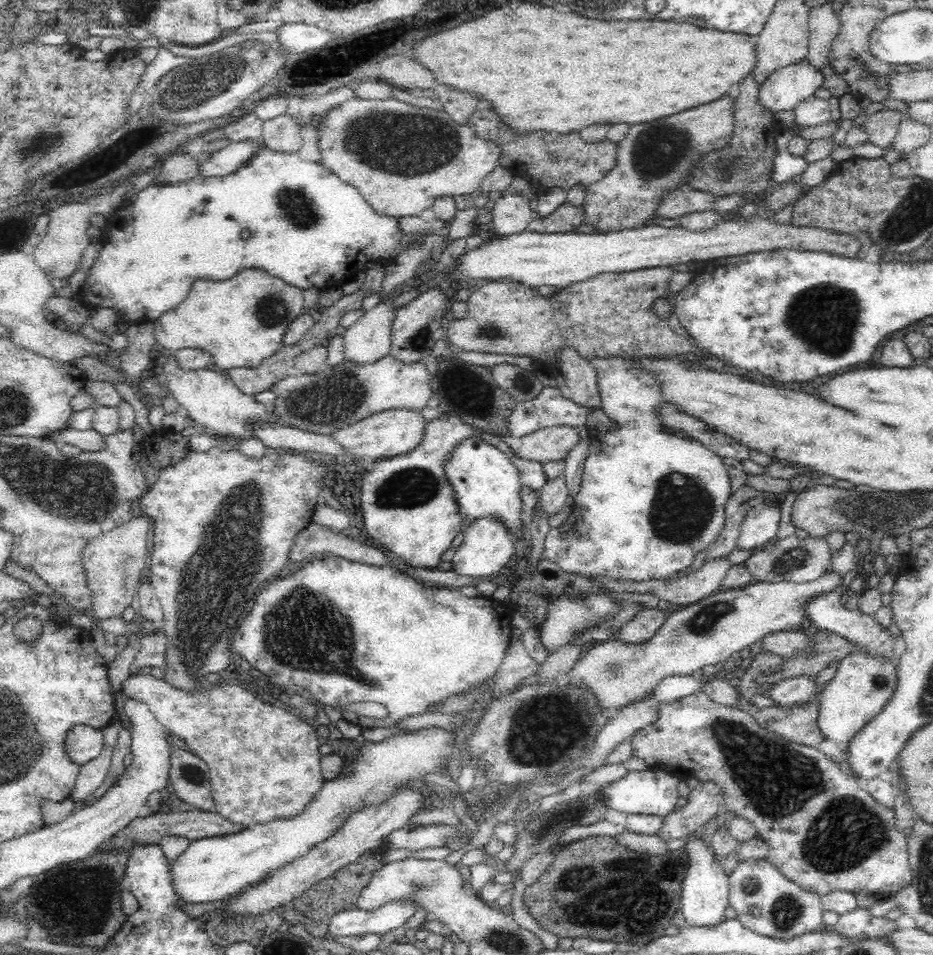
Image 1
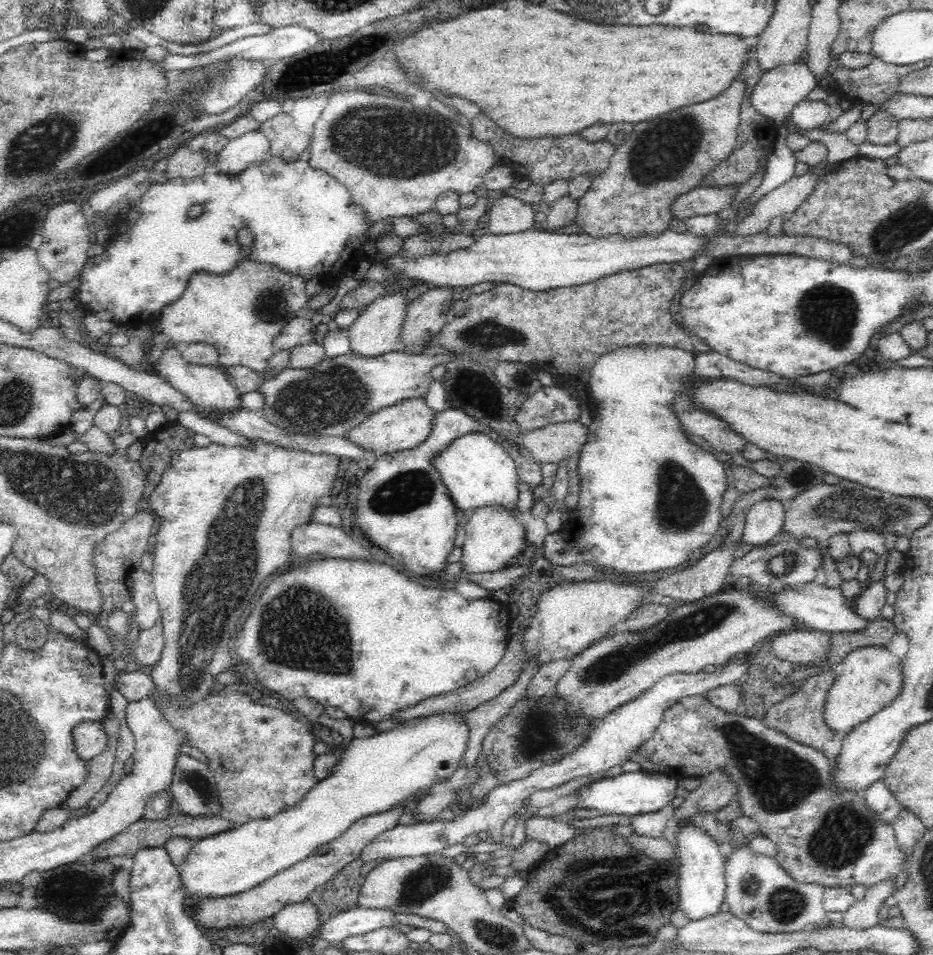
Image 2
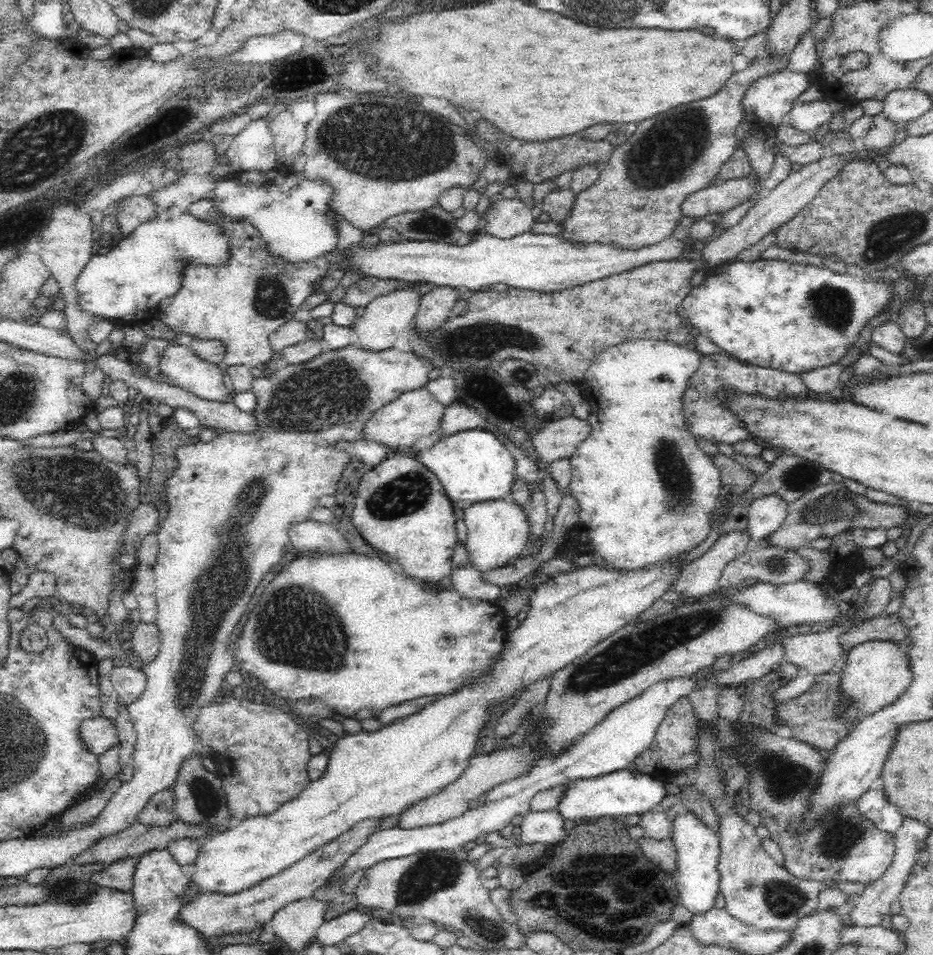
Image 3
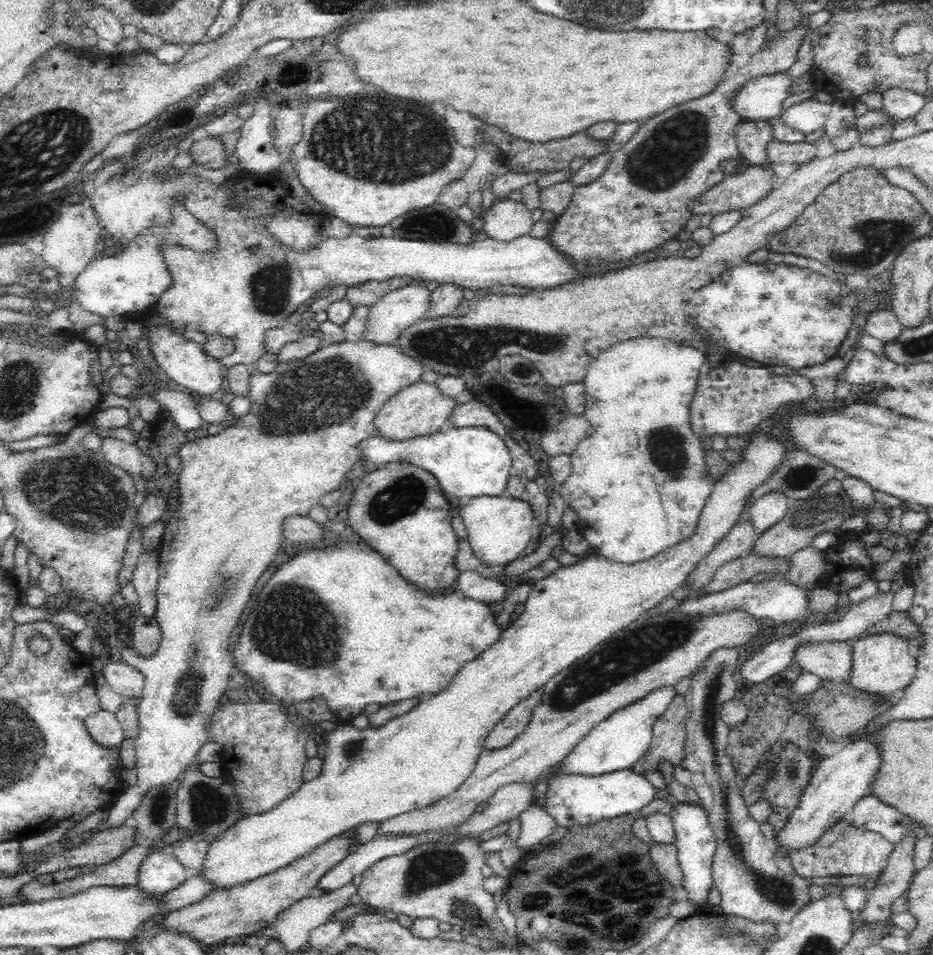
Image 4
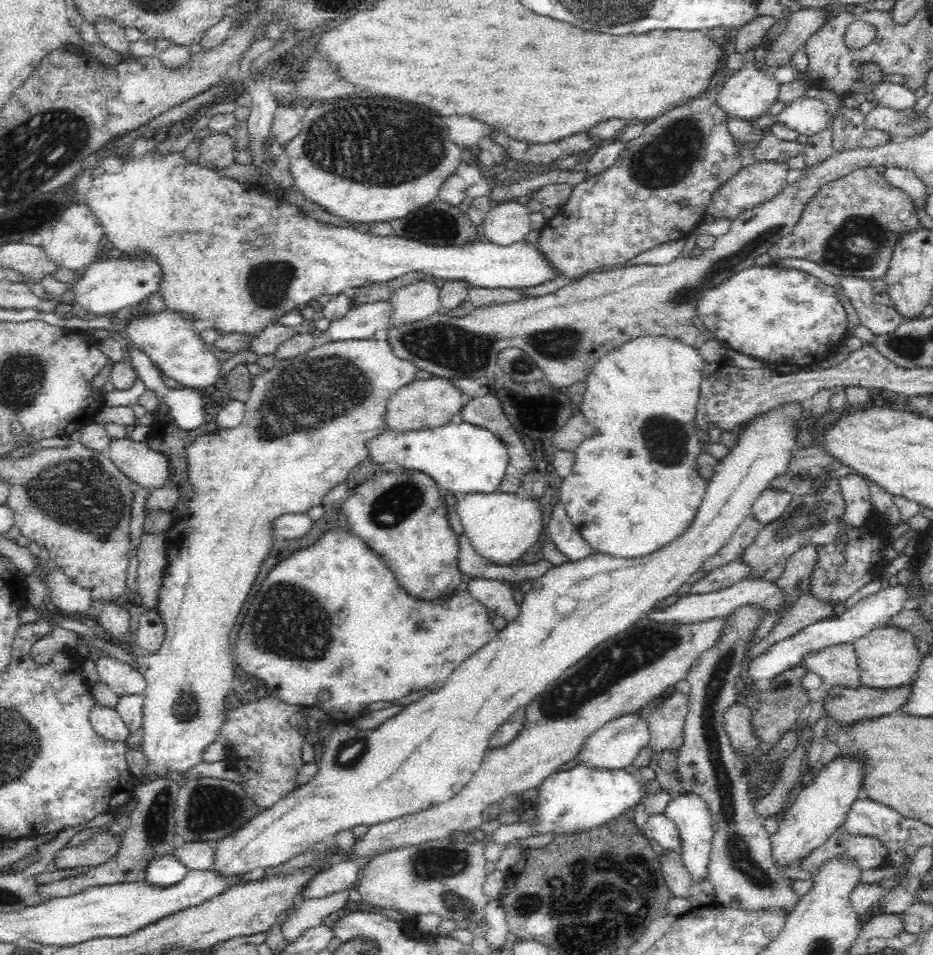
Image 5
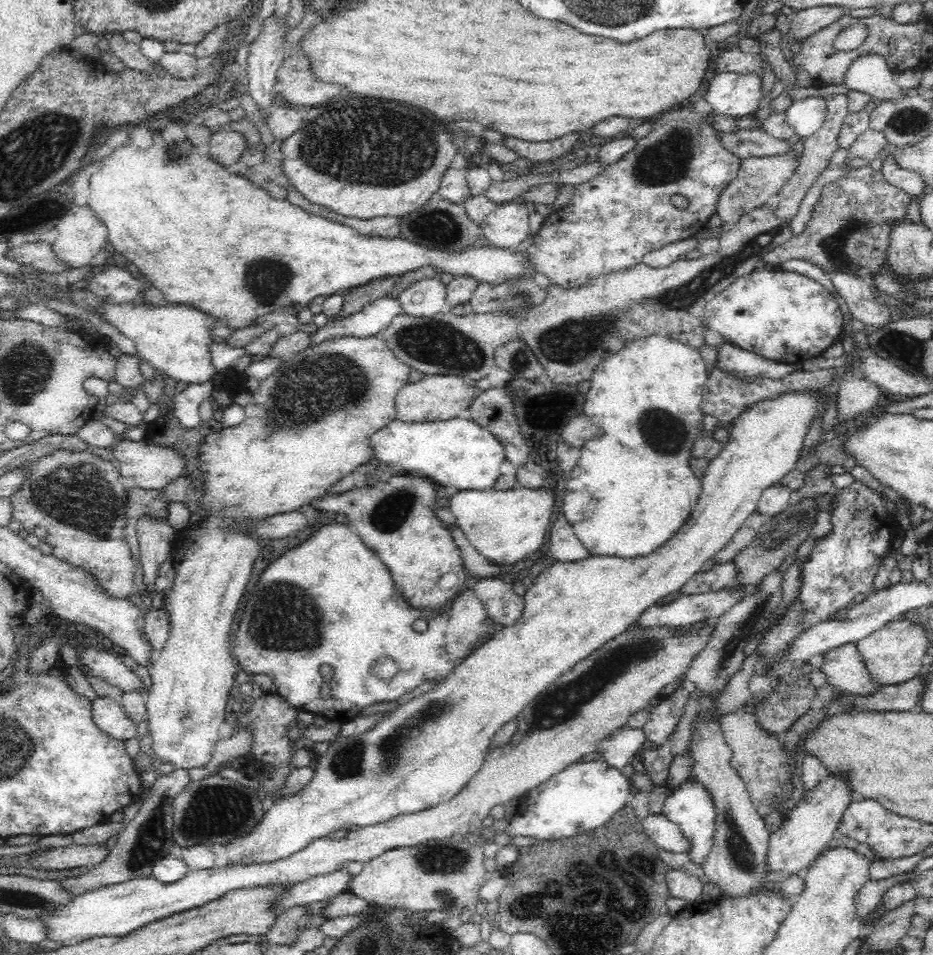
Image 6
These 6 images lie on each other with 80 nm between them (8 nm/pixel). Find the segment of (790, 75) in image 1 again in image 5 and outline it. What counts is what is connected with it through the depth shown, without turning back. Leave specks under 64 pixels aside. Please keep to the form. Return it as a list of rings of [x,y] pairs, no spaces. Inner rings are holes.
[[[748,64],[748,68],[741,68],[728,76],[716,99],[731,117],[754,121],[774,106],[780,87],[773,75],[762,74]]]

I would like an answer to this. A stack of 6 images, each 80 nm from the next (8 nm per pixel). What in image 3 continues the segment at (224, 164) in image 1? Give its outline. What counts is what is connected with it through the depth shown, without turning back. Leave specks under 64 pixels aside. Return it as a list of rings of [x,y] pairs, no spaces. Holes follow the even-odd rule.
[[[264,118],[252,120],[228,146],[225,156],[228,158],[228,166],[234,168],[234,174],[242,171],[264,171],[278,164],[267,121]]]

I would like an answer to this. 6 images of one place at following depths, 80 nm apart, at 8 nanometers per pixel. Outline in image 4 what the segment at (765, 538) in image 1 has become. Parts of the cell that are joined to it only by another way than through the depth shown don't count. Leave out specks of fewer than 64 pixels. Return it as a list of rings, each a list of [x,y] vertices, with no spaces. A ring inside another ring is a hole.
[[[770,492],[752,502],[751,523],[757,538],[778,524],[787,513],[789,499],[781,492]]]

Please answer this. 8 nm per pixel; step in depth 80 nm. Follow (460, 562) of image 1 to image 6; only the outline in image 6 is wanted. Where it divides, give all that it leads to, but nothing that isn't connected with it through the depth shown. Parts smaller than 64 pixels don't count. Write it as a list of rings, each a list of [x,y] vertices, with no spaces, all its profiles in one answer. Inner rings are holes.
[[[546,486],[540,490],[519,487],[512,490],[458,491],[449,498],[446,511],[482,556],[504,568],[541,548],[550,526],[555,498],[552,488]]]

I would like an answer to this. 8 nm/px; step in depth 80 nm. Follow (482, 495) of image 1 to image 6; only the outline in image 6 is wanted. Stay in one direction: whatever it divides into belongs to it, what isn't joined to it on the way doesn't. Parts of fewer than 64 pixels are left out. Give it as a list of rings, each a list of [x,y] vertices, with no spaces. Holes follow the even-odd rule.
[[[459,417],[422,424],[402,424],[394,419],[372,436],[370,449],[376,460],[392,469],[416,470],[437,484],[459,491],[492,489],[501,475],[500,464],[506,460],[503,445],[490,431],[470,419]]]

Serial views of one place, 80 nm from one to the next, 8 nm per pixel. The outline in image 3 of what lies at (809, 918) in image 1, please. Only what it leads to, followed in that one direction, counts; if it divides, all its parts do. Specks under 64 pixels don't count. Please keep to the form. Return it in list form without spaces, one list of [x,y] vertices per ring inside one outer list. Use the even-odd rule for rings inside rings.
[[[700,732],[699,736],[699,750],[702,755],[700,764],[694,770],[670,776],[668,780],[674,785],[685,786],[702,793],[709,802],[712,802],[712,807],[720,815],[718,872],[720,891],[725,900],[724,909],[737,920],[761,931],[772,929],[793,931],[804,918],[820,912],[820,892],[836,886],[836,883],[832,884],[830,880],[827,882],[800,880],[780,867],[778,862],[763,849],[763,838],[756,835],[754,827],[741,821],[742,816],[736,813],[732,799],[723,798],[722,781],[715,766],[718,755],[715,754],[713,735]]]

